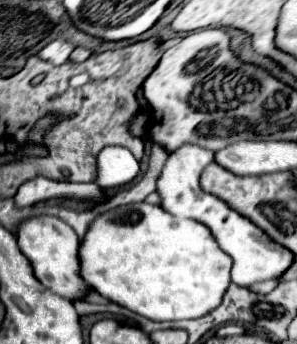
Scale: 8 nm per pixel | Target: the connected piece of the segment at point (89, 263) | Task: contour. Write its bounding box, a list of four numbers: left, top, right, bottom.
[79,202,231,322]

